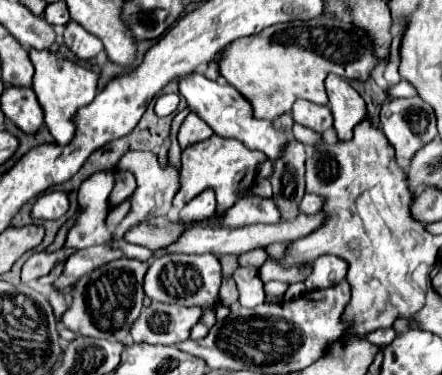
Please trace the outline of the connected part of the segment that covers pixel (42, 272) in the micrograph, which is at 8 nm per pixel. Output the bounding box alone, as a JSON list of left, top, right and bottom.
[22,248,76,282]

